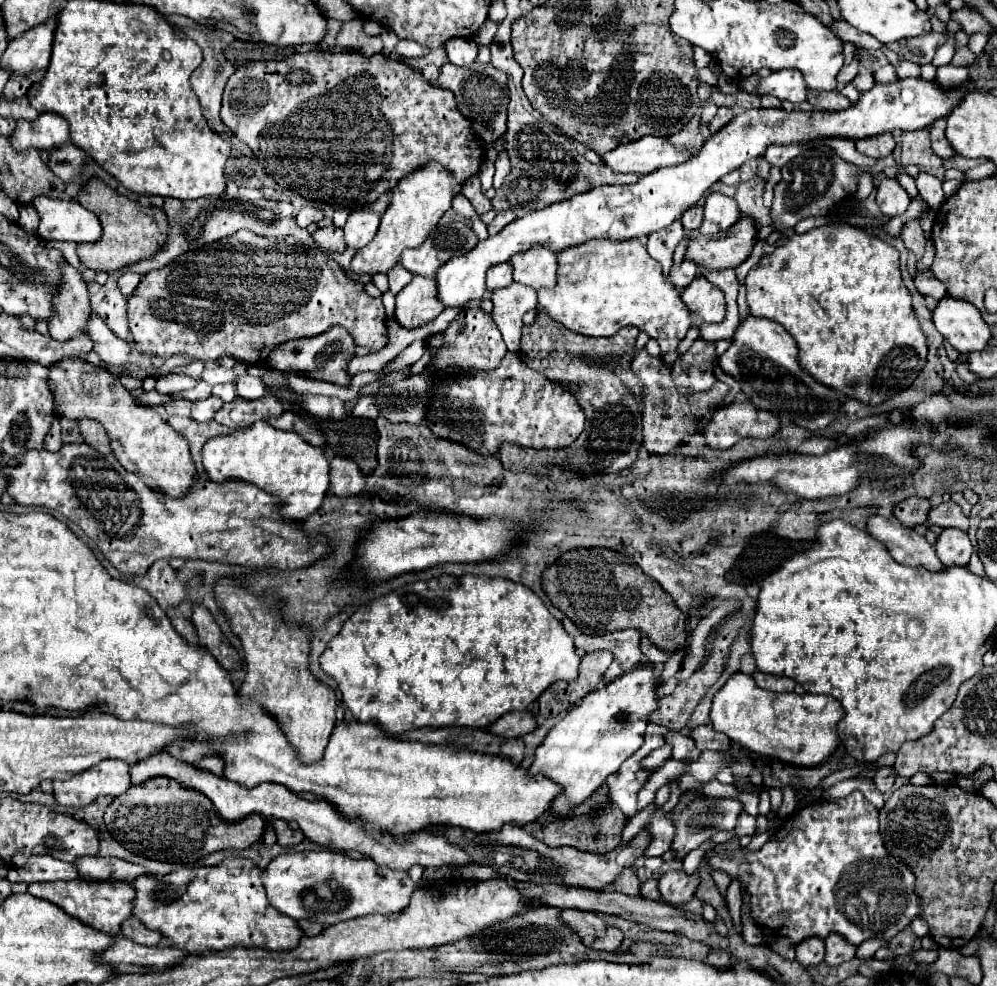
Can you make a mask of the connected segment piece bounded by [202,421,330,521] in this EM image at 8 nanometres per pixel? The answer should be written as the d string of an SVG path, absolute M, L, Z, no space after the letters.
M256 421L246 429L212 437L202 447L202 463L212 481L237 479L260 487L280 499L278 513L284 519L302 521L314 513L328 491L328 459L320 447L308 445L298 433L278 431L266 421Z

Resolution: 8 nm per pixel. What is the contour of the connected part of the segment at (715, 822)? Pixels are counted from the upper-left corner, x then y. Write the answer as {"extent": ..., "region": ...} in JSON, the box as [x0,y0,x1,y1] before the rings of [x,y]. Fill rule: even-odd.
{"extent":[672,799,744,859],"region":[[[698,799],[684,813],[674,819],[676,837],[672,849],[682,859],[688,851],[698,849],[706,839],[718,831],[732,831],[738,813],[744,811],[736,799]]]}

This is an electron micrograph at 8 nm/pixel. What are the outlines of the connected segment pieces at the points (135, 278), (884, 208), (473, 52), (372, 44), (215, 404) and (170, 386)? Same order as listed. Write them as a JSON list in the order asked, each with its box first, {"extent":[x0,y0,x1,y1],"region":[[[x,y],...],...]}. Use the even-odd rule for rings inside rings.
[{"extent":[118,271,142,297],"region":[[[126,271],[126,273],[124,273],[120,279],[118,279],[118,287],[120,287],[122,295],[124,295],[124,297],[128,297],[128,295],[130,295],[130,293],[132,293],[132,291],[138,287],[140,279],[142,279],[142,275]]]},{"extent":[878,179,910,217],"region":[[[884,179],[878,191],[880,191],[880,211],[886,217],[902,215],[910,205],[910,195],[898,185],[896,179]]]},{"extent":[444,37,478,65],"region":[[[454,37],[452,41],[446,41],[444,49],[448,53],[448,61],[454,65],[472,65],[478,55],[478,47],[472,39]]]},{"extent":[336,19,384,55],"region":[[[350,19],[344,21],[340,27],[340,33],[336,37],[336,47],[344,47],[344,49],[360,49],[366,55],[374,55],[374,53],[382,53],[384,45],[380,37],[370,37],[364,31],[364,23],[362,19]]]},{"extent":[192,397,222,421],"region":[[[210,397],[206,401],[200,401],[200,403],[192,403],[192,419],[196,421],[210,421],[214,419],[216,411],[220,409],[222,401],[218,397]]]},{"extent":[156,375,194,395],"region":[[[166,375],[156,381],[156,391],[166,393],[166,395],[172,395],[172,393],[178,393],[184,389],[192,389],[192,387],[194,387],[194,379],[190,379],[186,375]]]}]

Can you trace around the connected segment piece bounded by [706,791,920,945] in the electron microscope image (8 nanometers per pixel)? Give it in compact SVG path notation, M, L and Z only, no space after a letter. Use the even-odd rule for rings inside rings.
M854 791L850 793L848 797L844 799L838 799L838 801L816 801L804 809L798 809L796 813L792 813L784 823L782 827L778 829L776 833L776 839L774 841L768 841L760 851L756 853L738 853L734 857L728 857L728 855L710 855L706 857L714 869L722 869L726 871L732 879L738 877L742 887L750 891L750 897L752 897L752 915L754 915L754 921L758 925L768 925L768 927L774 927L774 929L782 929L784 935L788 935L792 939L792 943L800 943L802 939L806 937L828 937L832 931L844 935L850 943L854 945L860 945L862 941L866 939L872 939L872 937L880 937L880 939L892 939L894 935L898 935L902 929L906 929L910 925L910 921L914 917L920 915L920 905L918 905L918 897L914 893L914 875L912 871L902 863L898 861L896 857L890 857L886 847L884 847L884 841L880 837L880 831L878 831L878 809L862 795L862 791Z

